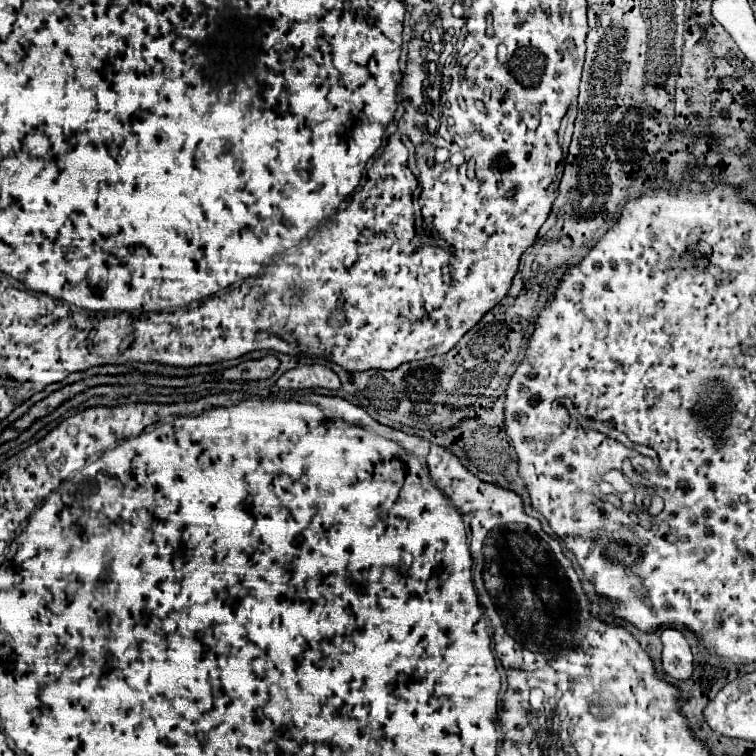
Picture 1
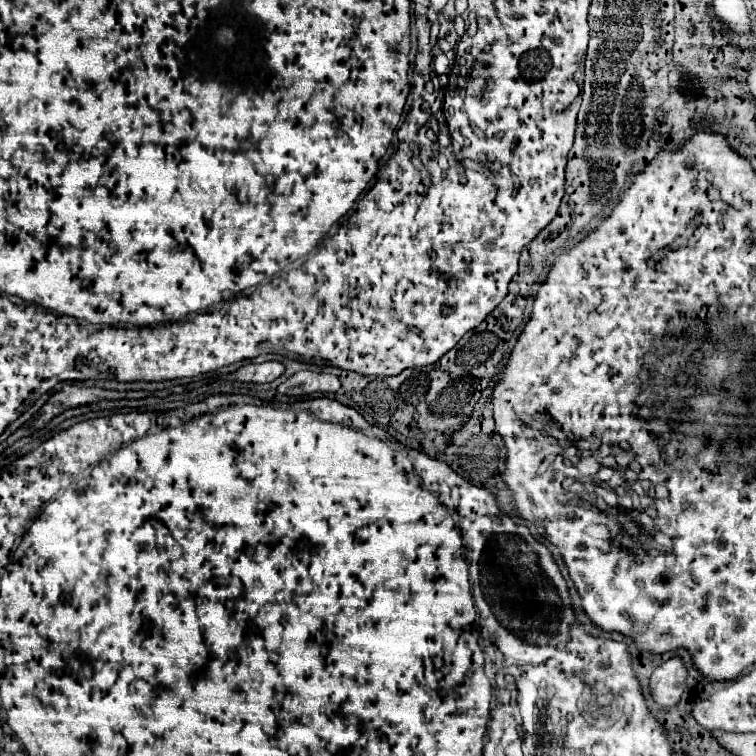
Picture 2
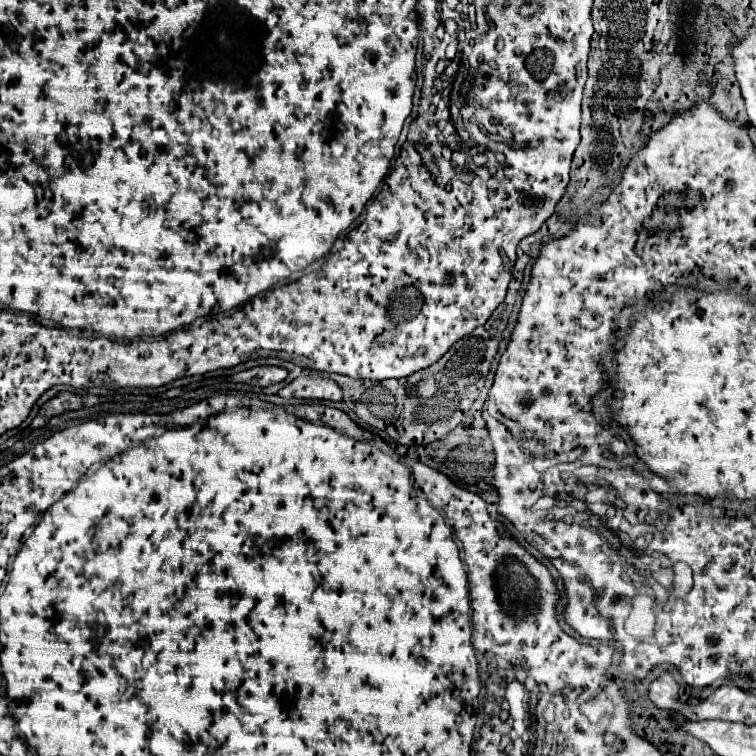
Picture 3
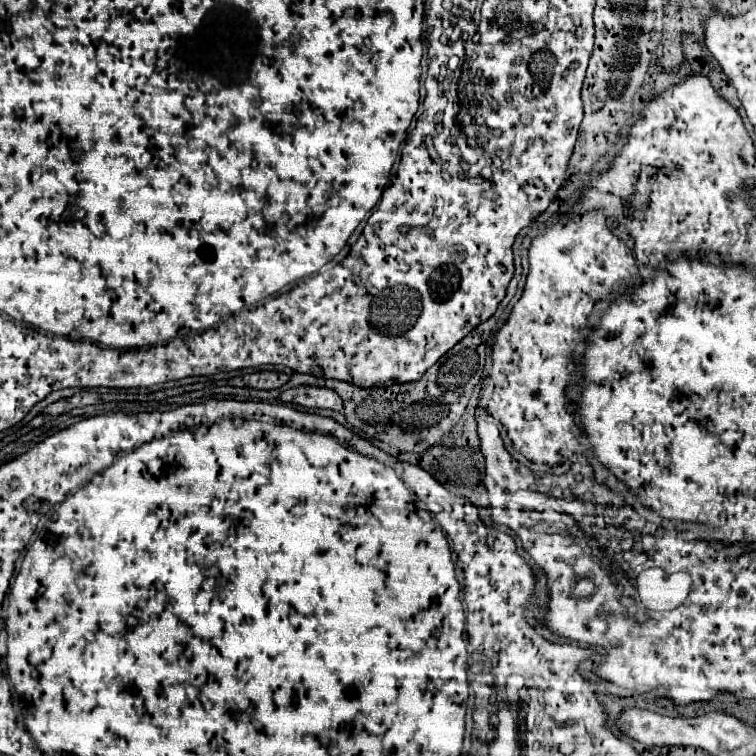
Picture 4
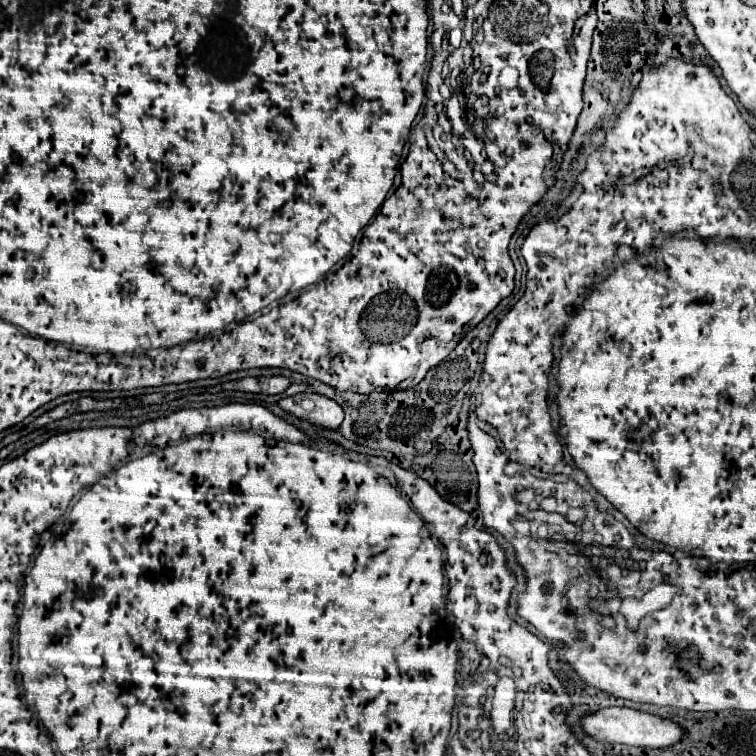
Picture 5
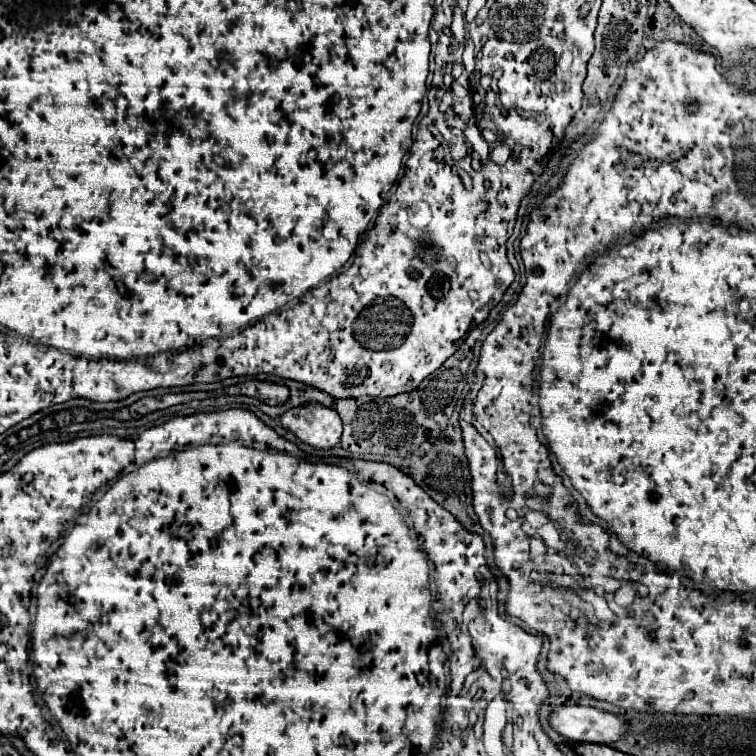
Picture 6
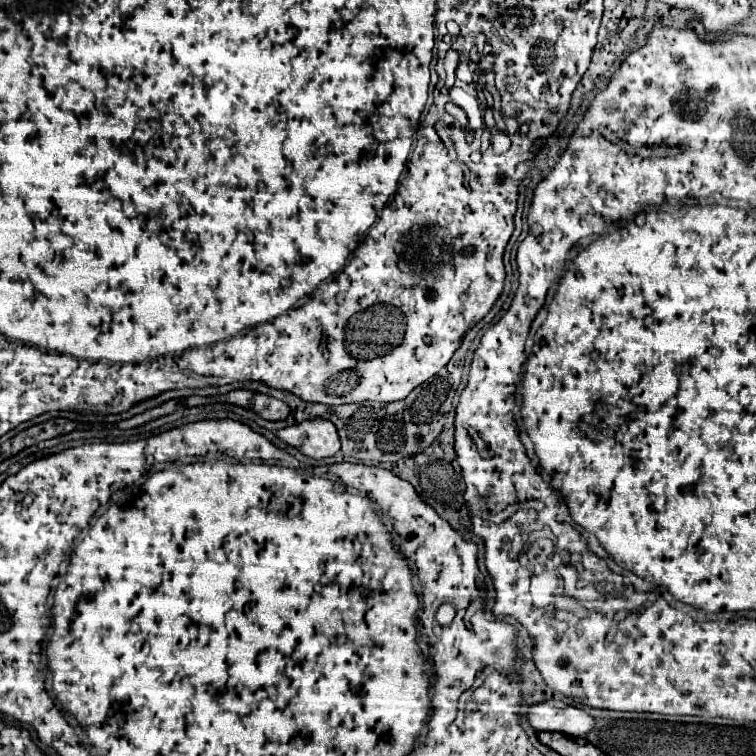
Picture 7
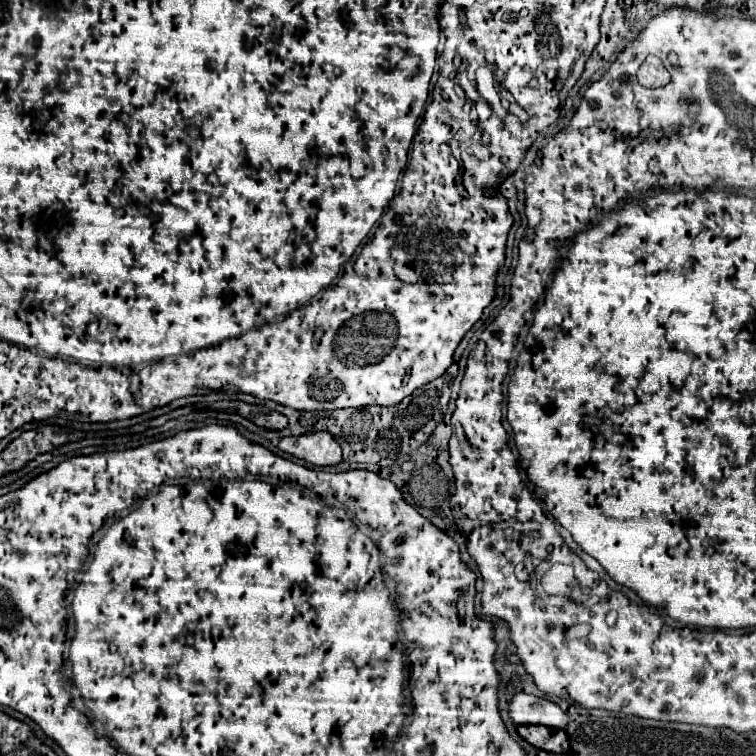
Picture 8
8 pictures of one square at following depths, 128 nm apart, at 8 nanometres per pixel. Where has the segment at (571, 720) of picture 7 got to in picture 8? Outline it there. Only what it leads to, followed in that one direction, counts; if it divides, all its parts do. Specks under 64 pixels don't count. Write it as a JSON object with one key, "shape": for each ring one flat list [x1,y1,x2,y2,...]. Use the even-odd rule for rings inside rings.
{"shape":[[516,694,510,702,510,718,516,724,542,724,564,730,570,722,568,714,554,702,532,694]]}

